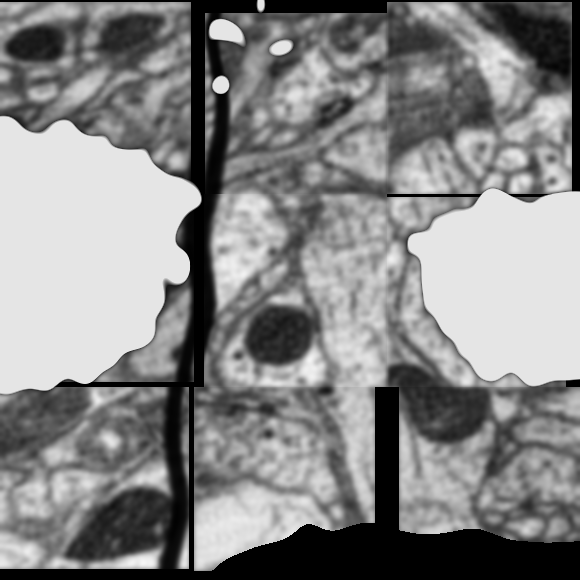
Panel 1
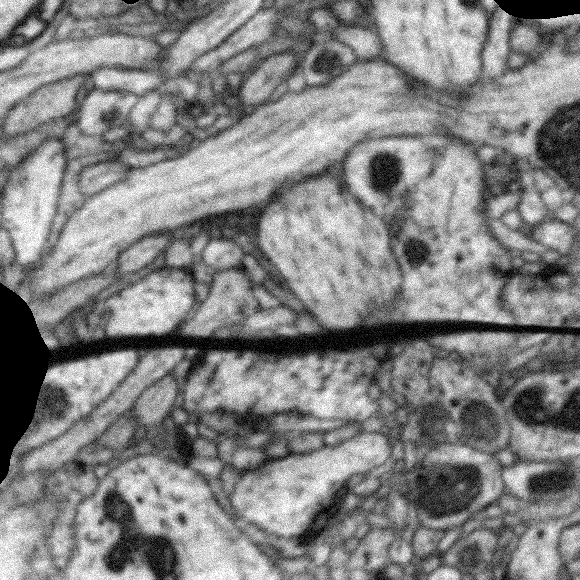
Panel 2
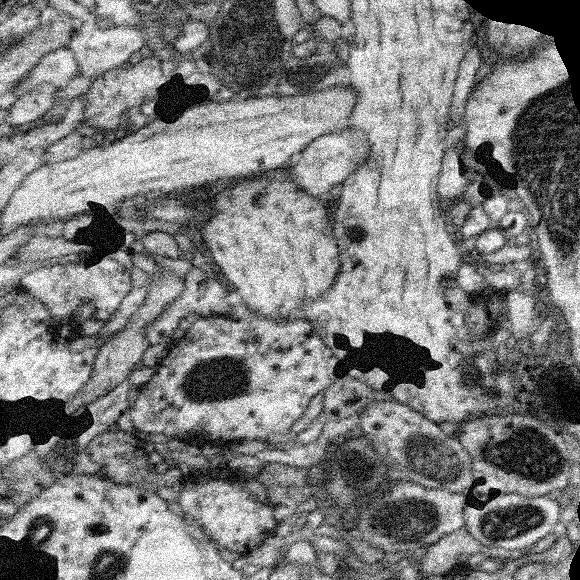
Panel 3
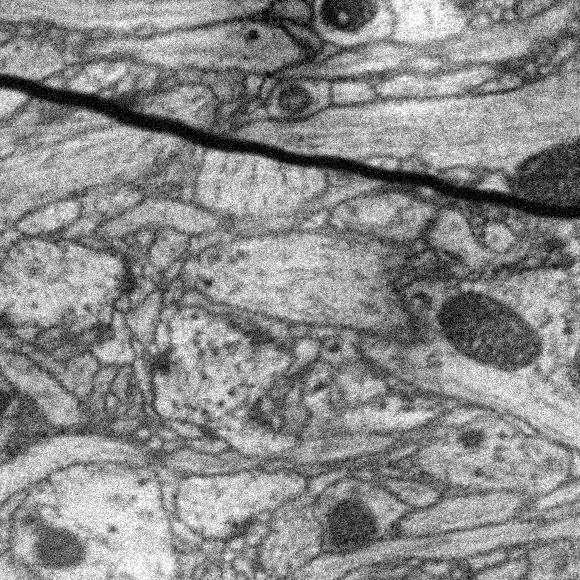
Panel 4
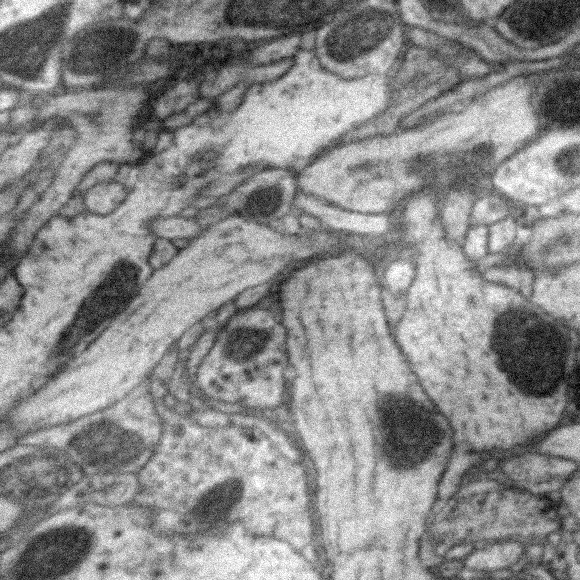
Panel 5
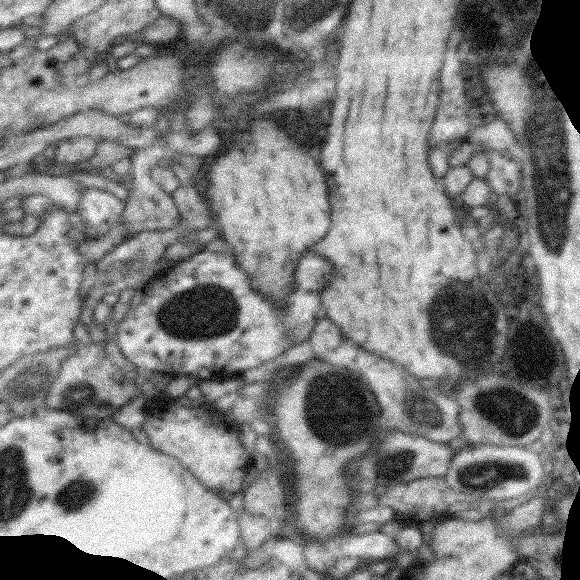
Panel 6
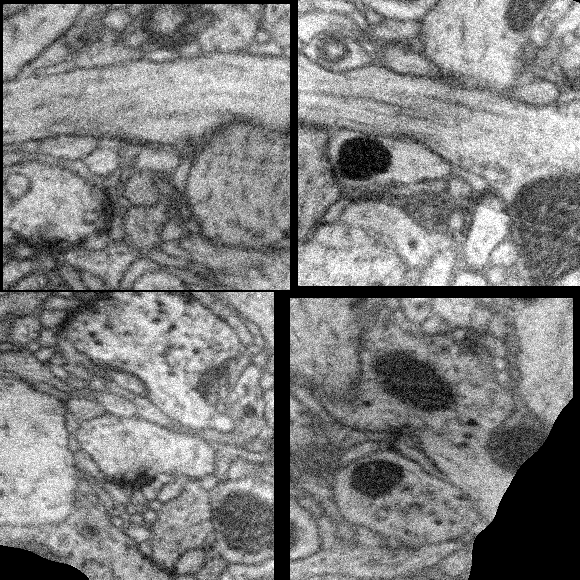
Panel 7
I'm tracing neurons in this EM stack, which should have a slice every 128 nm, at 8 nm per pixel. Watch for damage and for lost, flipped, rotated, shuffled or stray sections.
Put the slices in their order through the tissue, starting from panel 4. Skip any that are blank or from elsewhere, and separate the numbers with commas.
4, 7, 2, 3, 6, 1, 5

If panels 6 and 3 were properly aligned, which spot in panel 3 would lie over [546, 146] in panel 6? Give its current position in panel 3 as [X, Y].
[557, 195]

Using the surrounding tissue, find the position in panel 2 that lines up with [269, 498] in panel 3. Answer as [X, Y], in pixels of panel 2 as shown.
[341, 476]

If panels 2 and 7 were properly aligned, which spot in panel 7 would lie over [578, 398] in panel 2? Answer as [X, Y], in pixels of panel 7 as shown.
[435, 494]

